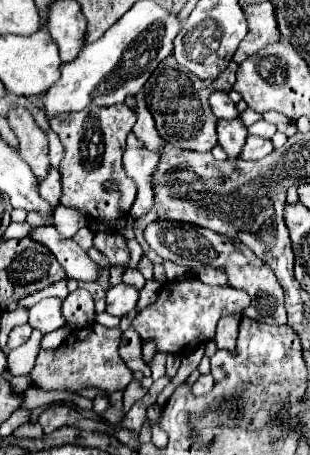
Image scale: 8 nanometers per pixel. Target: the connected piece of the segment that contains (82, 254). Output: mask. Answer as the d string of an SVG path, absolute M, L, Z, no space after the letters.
M35 226L29 232L29 238L45 244L65 268L69 278L87 282L97 280L97 264L91 262L85 250L81 250L73 240L63 238L53 226Z

